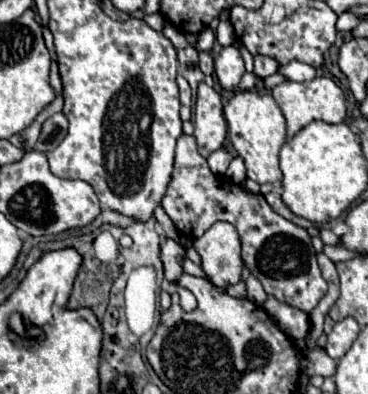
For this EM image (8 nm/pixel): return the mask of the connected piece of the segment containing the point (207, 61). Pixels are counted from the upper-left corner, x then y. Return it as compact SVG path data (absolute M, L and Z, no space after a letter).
M198 52L200 54L200 70L206 74L206 80L208 84L212 82L212 72L214 72L214 62L212 62L212 56L208 52Z

